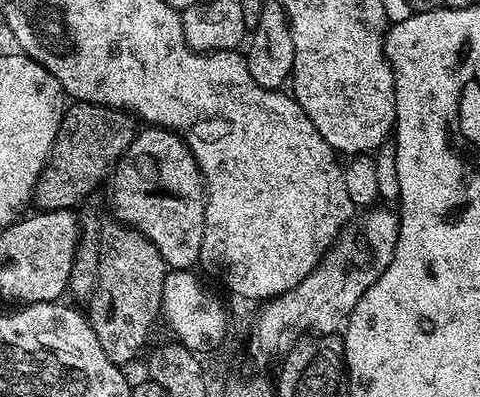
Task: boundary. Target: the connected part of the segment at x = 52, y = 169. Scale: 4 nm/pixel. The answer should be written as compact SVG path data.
M84 100L68 103L64 107L47 165L35 183L34 205L40 211L72 209L75 203L85 199L103 179L106 181L114 173L119 159L136 138L135 124L136 117L122 108L90 104Z

